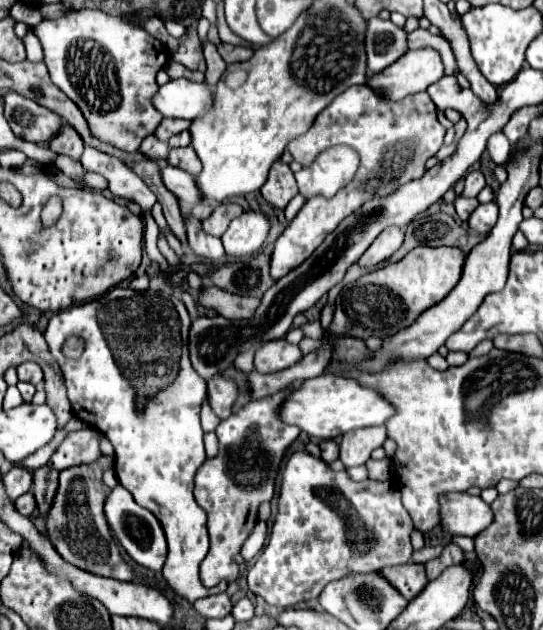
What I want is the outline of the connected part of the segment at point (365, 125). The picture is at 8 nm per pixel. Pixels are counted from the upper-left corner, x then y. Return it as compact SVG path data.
M370 85L350 87L340 93L312 123L312 127L292 139L288 143L288 151L292 157L308 167L320 151L332 145L350 145L360 153L360 169L350 185L338 191L332 199L314 197L304 203L300 213L292 219L292 223L284 229L284 233L276 239L272 261L270 261L270 277L276 281L304 263L312 251L324 241L324 237L338 227L338 223L356 211L362 203L374 197L384 197L402 183L418 179L424 175L424 163L442 147L446 129L436 119L436 105L430 95L414 93L404 97L402 101L388 101L374 93Z

